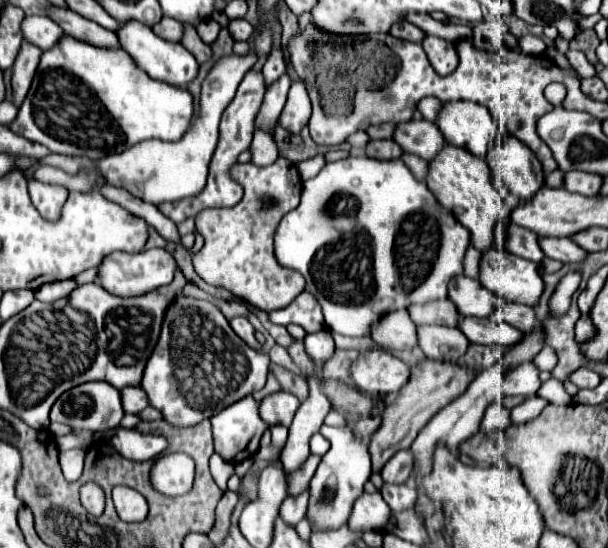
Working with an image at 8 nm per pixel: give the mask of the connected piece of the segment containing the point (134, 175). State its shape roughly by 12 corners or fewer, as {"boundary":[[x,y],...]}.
{"boundary":[[250,56],[220,58],[178,142],[146,140],[94,168],[34,178],[94,192],[98,178],[154,206],[206,186],[218,122]]}

